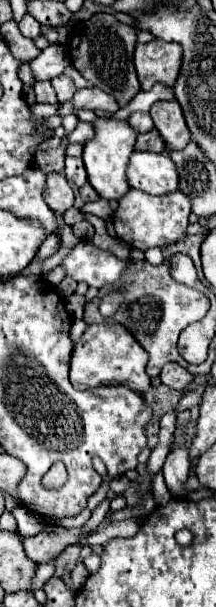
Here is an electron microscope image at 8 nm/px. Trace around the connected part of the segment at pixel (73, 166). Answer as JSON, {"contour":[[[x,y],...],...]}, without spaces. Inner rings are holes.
{"contour":[[[67,157],[65,159],[65,177],[67,177],[69,183],[75,183],[77,187],[83,187],[87,183],[87,173],[85,173],[83,159]]]}

